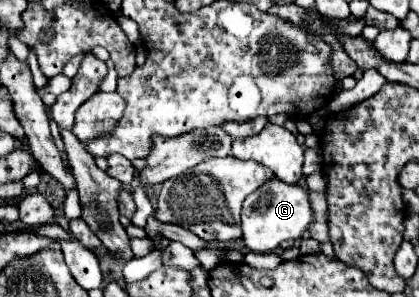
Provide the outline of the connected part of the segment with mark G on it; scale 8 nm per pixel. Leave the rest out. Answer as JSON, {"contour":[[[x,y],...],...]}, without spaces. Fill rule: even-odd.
{"contour":[[[273,178],[263,188],[255,190],[245,202],[241,212],[243,242],[251,252],[273,252],[283,240],[297,240],[313,222],[313,210],[309,206],[309,192],[303,186],[287,186]]]}

